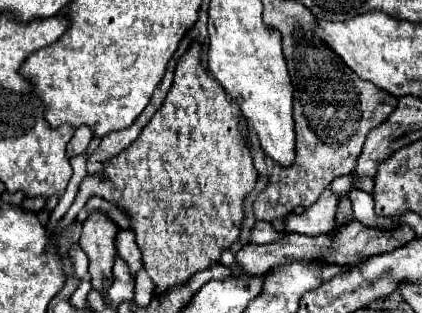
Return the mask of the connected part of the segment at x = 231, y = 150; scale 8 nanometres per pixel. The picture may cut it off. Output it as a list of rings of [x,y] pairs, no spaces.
[[[192,42],[176,66],[174,84],[162,108],[156,112],[156,116],[152,116],[144,132],[128,148],[124,148],[124,152],[112,156],[104,164],[102,176],[96,174],[84,178],[74,204],[50,235],[50,239],[56,241],[60,233],[74,222],[90,196],[100,196],[118,204],[132,216],[132,230],[136,232],[136,244],[142,252],[144,270],[154,282],[156,294],[168,290],[170,286],[182,284],[192,274],[208,268],[220,258],[224,248],[230,248],[238,240],[240,220],[244,218],[242,200],[254,188],[258,176],[246,142],[240,110],[232,104],[232,100],[228,100],[224,88],[202,66],[200,54],[202,46]]]

